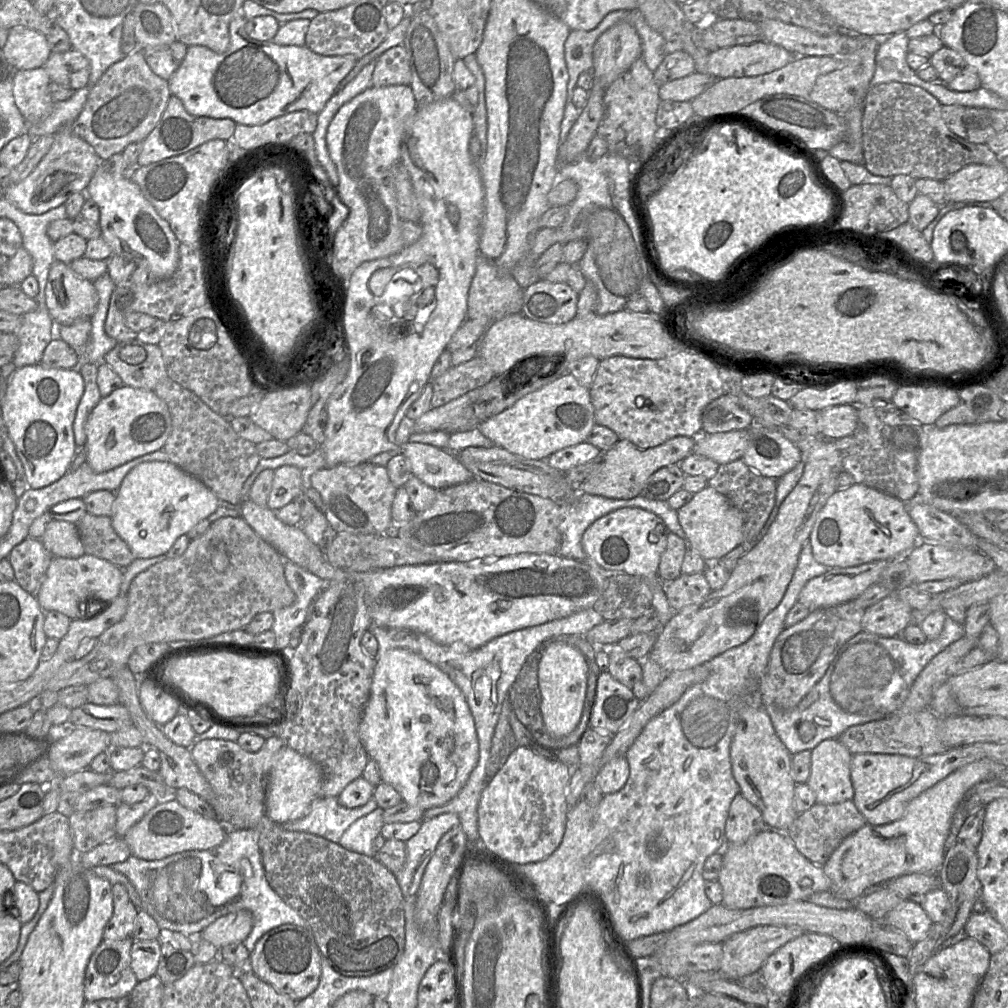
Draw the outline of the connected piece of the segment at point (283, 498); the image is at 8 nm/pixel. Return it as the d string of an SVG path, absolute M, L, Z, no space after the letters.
M284 465L274 470L272 488L267 506L277 511L303 492L303 471L295 466Z

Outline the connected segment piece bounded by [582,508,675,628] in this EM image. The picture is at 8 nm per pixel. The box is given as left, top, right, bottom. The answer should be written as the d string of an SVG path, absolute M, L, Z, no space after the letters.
M621 508L597 519L582 537L584 551L603 569L625 572L645 579L652 592L652 608L659 619L660 628L675 613L666 597L665 583L658 575L660 558L666 549L669 532L665 522L656 514L642 508Z

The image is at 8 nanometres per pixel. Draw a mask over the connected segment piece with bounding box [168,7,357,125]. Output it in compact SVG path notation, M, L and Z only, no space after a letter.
M241 7L230 21L230 43L223 53L201 45L188 46L168 85L170 93L182 101L190 115L230 118L242 125L262 125L295 111L318 114L357 62L352 54L323 56L306 45L257 41L246 34L247 21Z

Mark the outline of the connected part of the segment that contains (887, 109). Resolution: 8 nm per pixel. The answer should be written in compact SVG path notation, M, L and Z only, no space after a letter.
M889 82L868 91L862 118L864 166L877 176L909 175L944 181L969 164L1002 164L986 144L969 142L952 132L942 118L941 103L919 86Z

